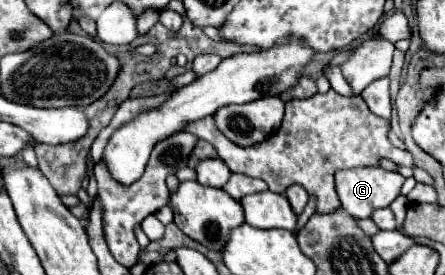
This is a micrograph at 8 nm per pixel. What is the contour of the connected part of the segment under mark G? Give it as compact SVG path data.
M382 167L336 171L336 191L344 209L356 219L368 219L372 211L388 207L402 189L404 177Z

